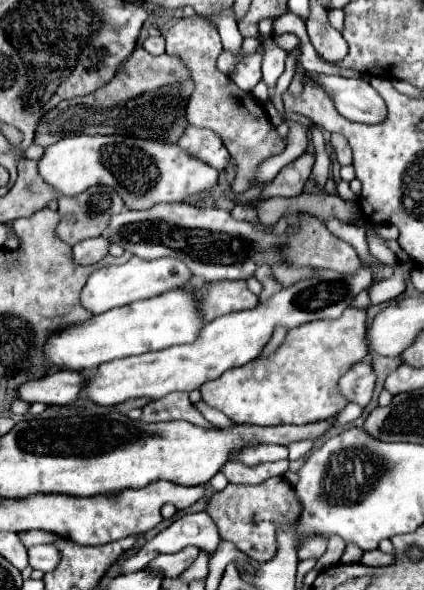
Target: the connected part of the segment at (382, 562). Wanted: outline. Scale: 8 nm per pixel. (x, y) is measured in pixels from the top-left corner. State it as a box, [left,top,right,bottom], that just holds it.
[359,548,393,567]

